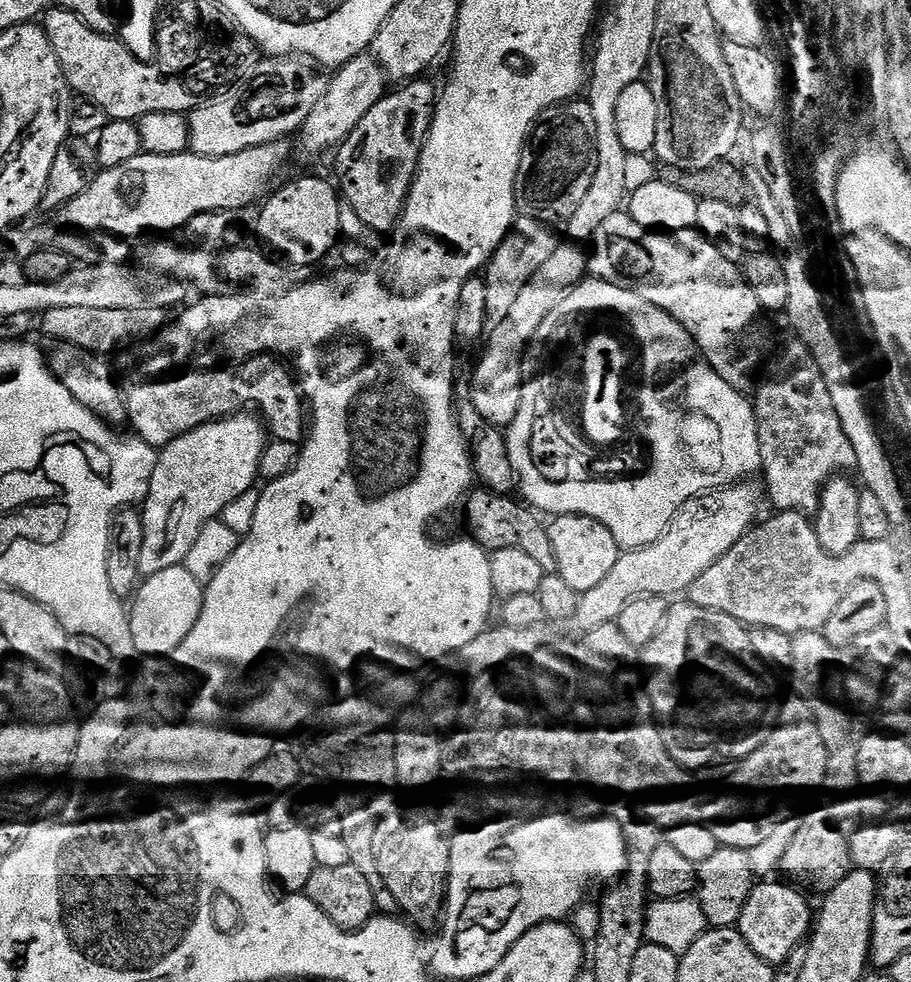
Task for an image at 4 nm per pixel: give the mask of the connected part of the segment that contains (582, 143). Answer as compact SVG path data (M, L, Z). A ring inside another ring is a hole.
M573 98L548 108L532 125L532 131L520 154L516 175L516 211L521 217L539 220L549 226L563 225L571 220L574 210L582 203L590 182L594 182L594 170L598 170L598 126L594 126L594 113L587 99Z

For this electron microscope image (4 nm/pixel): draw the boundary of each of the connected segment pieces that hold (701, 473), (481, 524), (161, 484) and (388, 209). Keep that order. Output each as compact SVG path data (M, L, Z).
M585 278L575 287L576 296L580 296L580 308L588 308L588 304L592 304L592 308L596 308L596 304L604 308L604 304L612 304L612 308L620 308L620 312L628 315L631 331L640 335L640 344L644 347L644 385L640 388L640 412L648 423L648 440L652 443L652 465L645 476L640 476L637 480L636 477L629 478L625 484L559 484L547 480L542 474L538 474L537 467L532 465L528 456L528 436L532 427L530 399L522 400L514 422L506 429L510 462L516 471L519 495L537 513L548 512L549 517L578 514L594 518L602 522L602 526L606 526L610 534L614 534L621 549L641 548L659 538L672 521L672 515L705 487L703 484L708 480L708 472L704 468L709 468L720 482L740 482L751 477L748 476L751 472L761 471L756 410L753 401L749 397L747 400L737 385L723 380L705 362L692 335L673 316L667 316L661 308L655 308L629 288L619 288L613 284L604 288L604 280L592 278L592 288L588 288L588 278Z
M487 490L479 491L473 491L466 500L468 524L472 527L471 539L489 553L507 548L526 550L526 554L530 554L530 558L535 558L538 566L542 566L542 570L546 574L555 573L554 546L550 546L547 523L527 503L521 502L511 495Z
M241 410L222 420L203 424L159 449L150 490L142 505L141 577L184 564L202 528L211 520L223 517L226 506L257 483L266 429L259 415L248 414Z
M417 78L405 83L397 92L389 91L381 100L366 113L366 118L354 126L351 134L344 139L336 156L335 183L342 197L343 203L366 222L378 234L391 233L396 223L400 221L400 215L404 212L404 203L408 201L408 191L412 189L412 183L418 170L420 155L424 149L424 140L428 137L428 131L432 125L432 115L436 113L438 88L427 84L427 79Z

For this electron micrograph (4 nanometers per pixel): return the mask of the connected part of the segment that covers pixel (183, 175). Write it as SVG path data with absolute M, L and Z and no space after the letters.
M287 139L277 140L274 144L254 146L250 150L242 150L233 156L222 158L206 158L195 152L179 152L173 156L149 156L141 154L130 158L130 162L122 162L122 166L114 166L97 171L91 177L89 186L78 194L63 208L58 216L65 220L67 227L81 232L107 232L109 236L133 238L143 232L152 234L172 234L175 228L183 229L189 222L203 212L230 212L236 208L244 208L259 201L265 195L264 187L272 180L272 175L288 160Z

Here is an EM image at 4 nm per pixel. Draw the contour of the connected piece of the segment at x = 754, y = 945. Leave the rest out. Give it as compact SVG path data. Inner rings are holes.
M760 882L753 887L750 898L740 915L738 927L742 938L746 938L746 942L750 944L750 950L754 950L754 954L758 954L758 958L762 958L767 964L779 966L790 958L793 950L805 943L814 923L814 908L808 905L808 900L804 897L807 895L799 887L788 882L783 882L784 884L768 883L772 882Z

